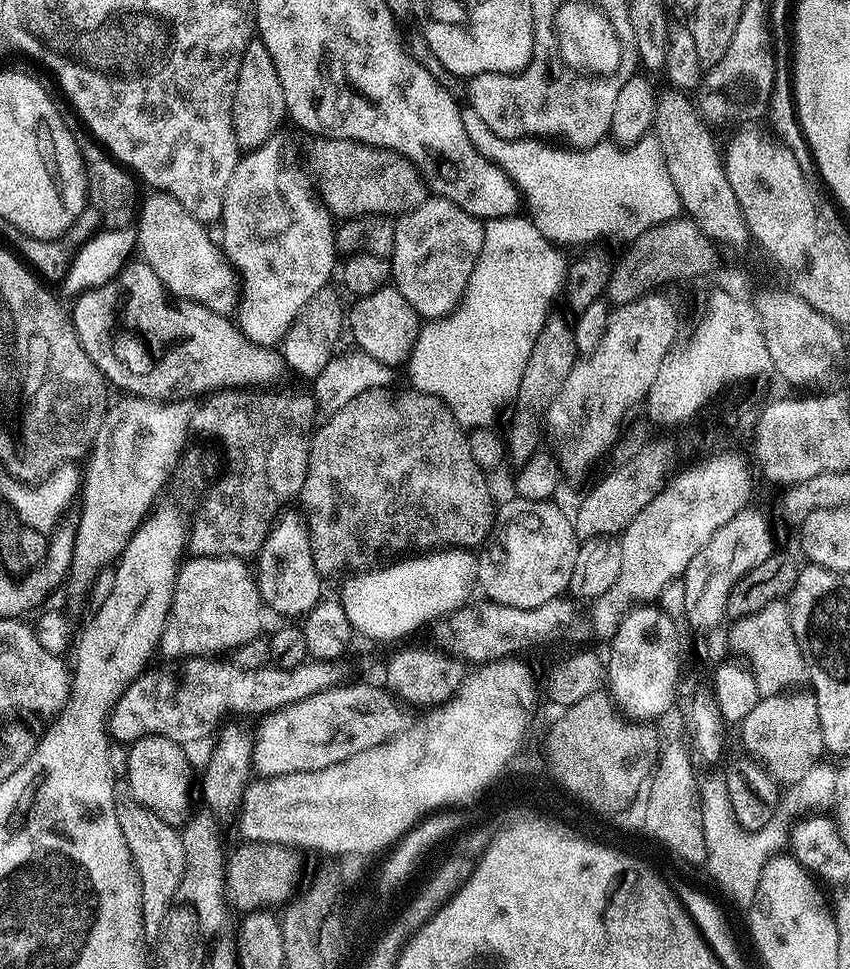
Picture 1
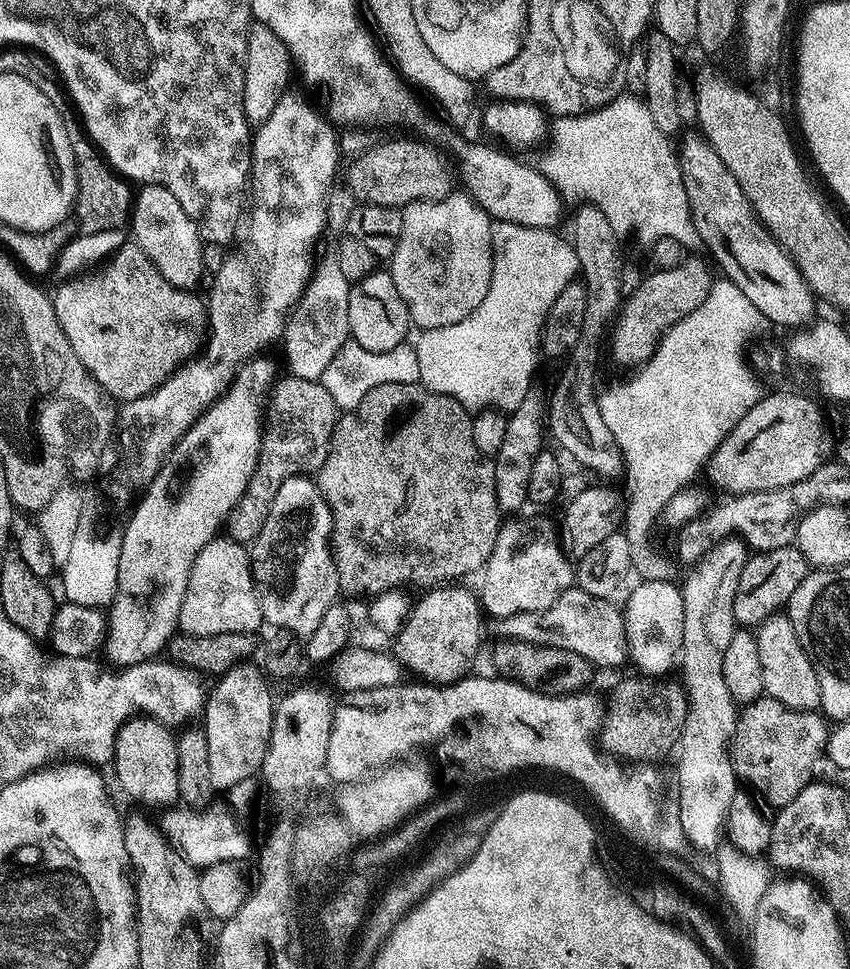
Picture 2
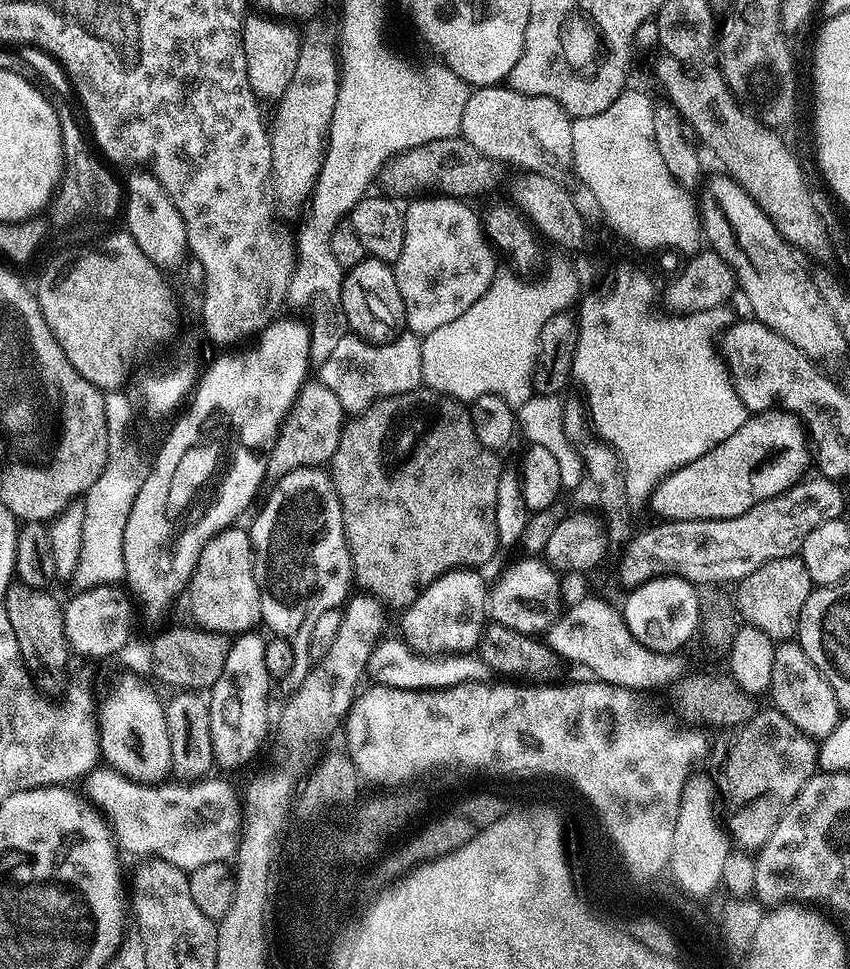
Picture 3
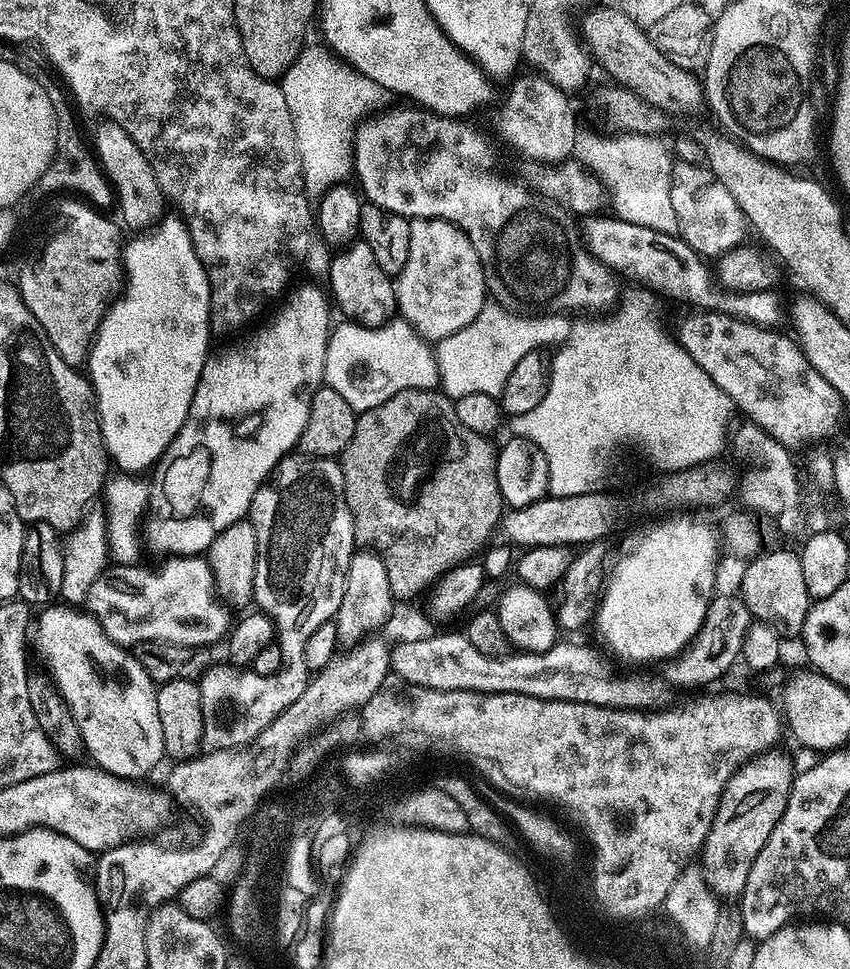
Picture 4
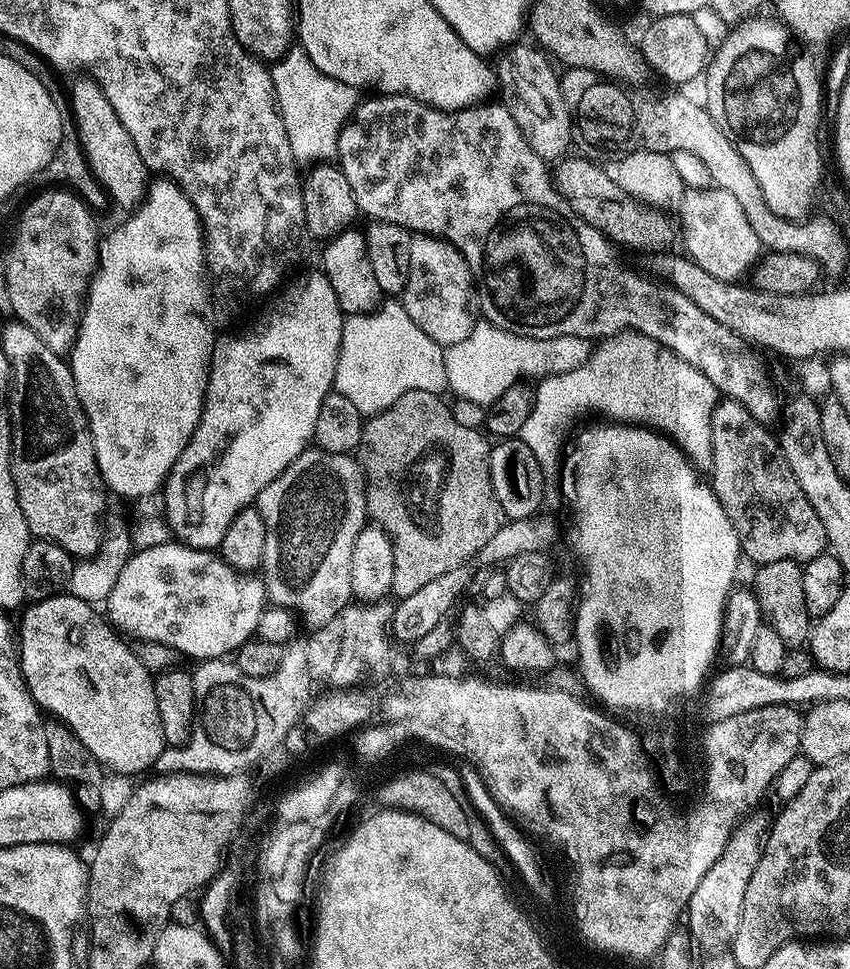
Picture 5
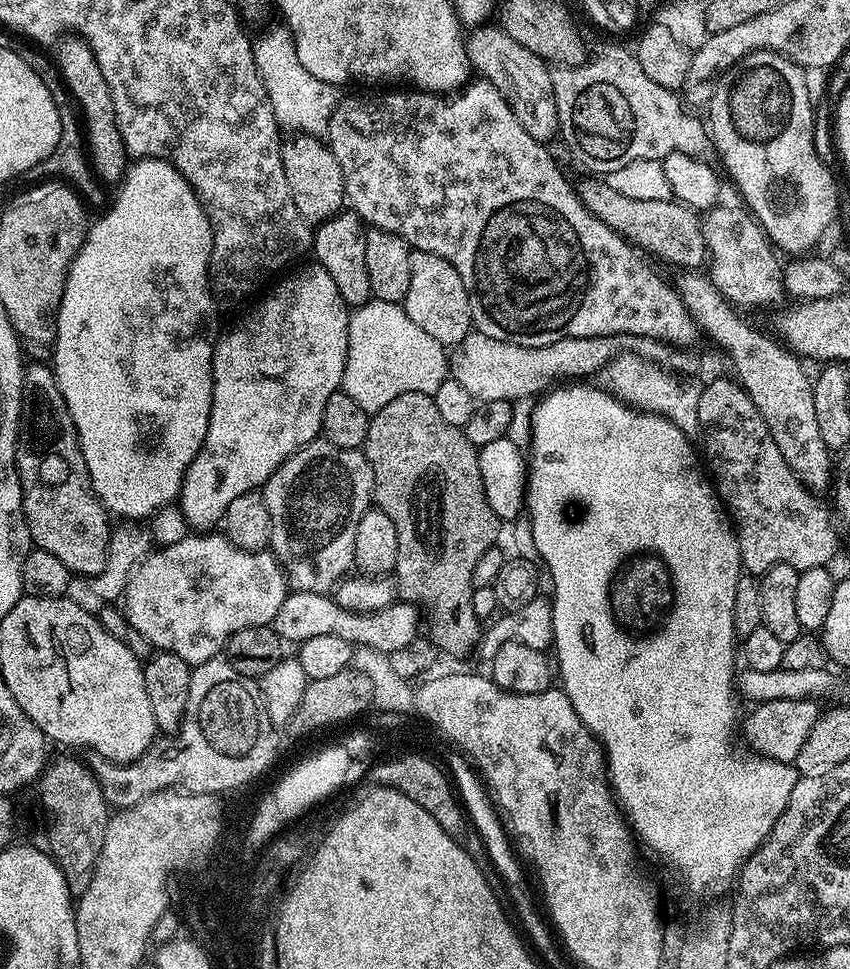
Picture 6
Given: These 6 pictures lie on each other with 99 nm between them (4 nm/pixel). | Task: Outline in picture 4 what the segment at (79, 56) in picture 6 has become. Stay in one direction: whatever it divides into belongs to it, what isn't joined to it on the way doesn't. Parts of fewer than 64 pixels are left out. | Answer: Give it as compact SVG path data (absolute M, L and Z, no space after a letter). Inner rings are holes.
M104 122L101 125L96 132L94 153L109 184L118 193L118 207L120 206L120 212L124 215L123 227L140 228L136 230L151 229L166 212L164 191L158 186L158 178L154 174L152 164L146 158L146 154L138 150L134 138L130 138L130 134L122 130L122 126L111 122Z

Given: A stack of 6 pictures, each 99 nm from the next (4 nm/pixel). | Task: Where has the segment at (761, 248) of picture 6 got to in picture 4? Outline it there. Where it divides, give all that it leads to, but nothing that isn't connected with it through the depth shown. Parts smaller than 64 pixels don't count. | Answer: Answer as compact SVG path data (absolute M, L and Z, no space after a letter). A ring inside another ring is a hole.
M681 159L673 163L670 203L674 205L674 214L678 214L680 239L686 241L699 256L719 258L745 243L746 221L743 210L738 202L734 202L730 190L726 190L711 168L704 164L691 164Z

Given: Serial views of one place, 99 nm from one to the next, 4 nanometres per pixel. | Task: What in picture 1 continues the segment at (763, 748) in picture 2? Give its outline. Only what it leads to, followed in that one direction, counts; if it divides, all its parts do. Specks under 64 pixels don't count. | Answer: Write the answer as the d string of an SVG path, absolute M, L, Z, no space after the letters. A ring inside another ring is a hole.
M802 693L763 697L738 728L740 740L748 751L745 753L780 786L791 786L806 778L826 752L816 697Z

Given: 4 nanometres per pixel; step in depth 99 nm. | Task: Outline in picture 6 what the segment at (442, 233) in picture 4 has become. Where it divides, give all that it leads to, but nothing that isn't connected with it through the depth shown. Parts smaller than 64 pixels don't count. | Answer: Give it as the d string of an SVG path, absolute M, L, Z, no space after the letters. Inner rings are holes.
M413 251L410 258L410 290L406 290L402 303L412 321L442 345L461 344L473 331L472 307L462 274L458 274L458 270L454 270L454 266L438 254Z

